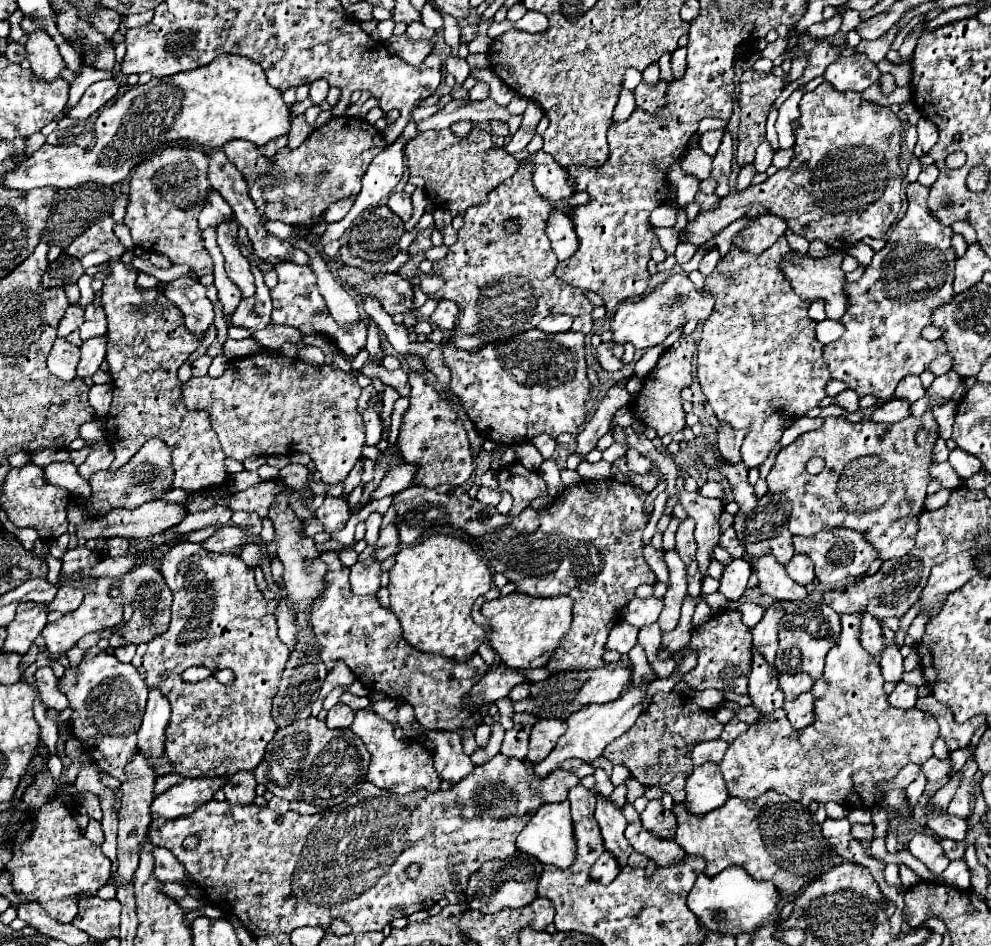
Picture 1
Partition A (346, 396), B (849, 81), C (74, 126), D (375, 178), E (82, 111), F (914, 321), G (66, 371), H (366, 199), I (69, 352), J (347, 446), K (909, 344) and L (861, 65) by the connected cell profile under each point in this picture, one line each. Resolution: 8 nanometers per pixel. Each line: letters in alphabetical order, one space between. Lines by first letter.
A J
B L
C
D H
E
F K
G I

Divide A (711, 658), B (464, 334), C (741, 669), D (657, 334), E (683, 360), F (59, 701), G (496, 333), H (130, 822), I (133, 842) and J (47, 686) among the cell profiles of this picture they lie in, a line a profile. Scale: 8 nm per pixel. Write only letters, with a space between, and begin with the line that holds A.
A C
B G
D
E
F J
H I

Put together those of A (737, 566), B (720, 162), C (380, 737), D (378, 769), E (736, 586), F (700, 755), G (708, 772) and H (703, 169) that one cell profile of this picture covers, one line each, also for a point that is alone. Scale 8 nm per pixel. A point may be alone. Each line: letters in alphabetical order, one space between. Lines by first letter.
A E
B
C D
F
G
H

